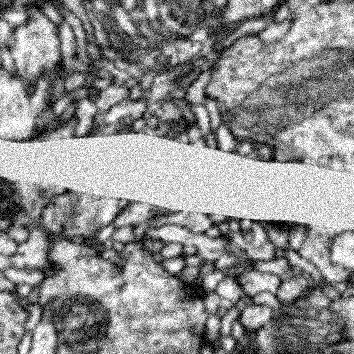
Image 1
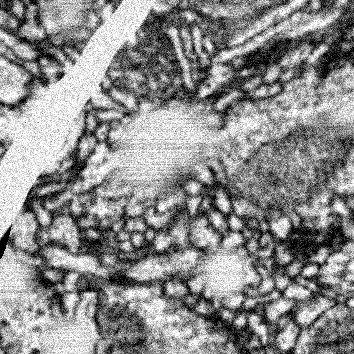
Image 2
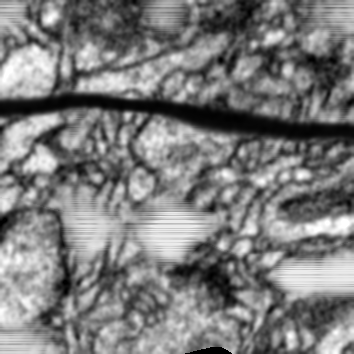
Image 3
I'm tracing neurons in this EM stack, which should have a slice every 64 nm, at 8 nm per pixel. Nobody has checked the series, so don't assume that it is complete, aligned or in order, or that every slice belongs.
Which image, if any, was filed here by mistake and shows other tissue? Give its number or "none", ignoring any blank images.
none

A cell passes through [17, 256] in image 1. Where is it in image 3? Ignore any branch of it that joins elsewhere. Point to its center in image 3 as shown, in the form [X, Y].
[44, 159]

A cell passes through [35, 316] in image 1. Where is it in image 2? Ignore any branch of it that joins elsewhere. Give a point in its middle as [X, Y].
[68, 300]

